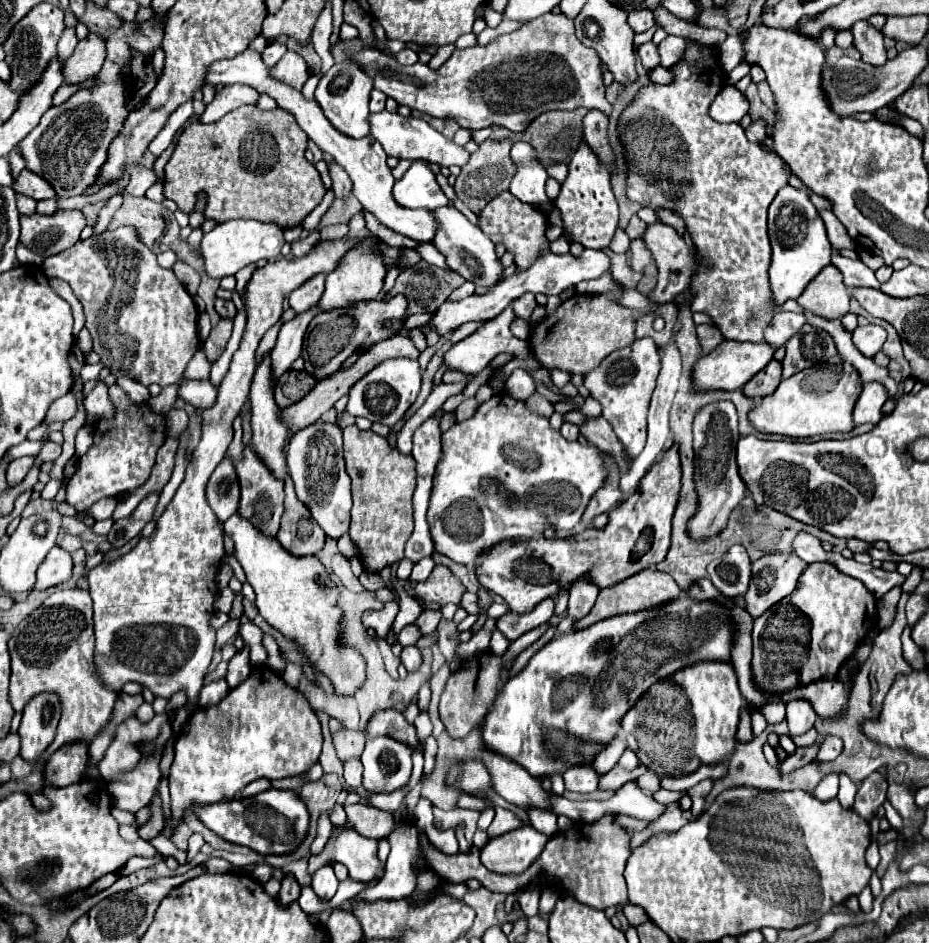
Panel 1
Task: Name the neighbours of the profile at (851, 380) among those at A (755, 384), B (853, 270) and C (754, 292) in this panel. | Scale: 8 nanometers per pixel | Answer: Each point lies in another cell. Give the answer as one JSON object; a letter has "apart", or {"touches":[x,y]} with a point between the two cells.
{"A":{"touches":[772,391]},"B":"apart","C":{"touches":[854,368]}}

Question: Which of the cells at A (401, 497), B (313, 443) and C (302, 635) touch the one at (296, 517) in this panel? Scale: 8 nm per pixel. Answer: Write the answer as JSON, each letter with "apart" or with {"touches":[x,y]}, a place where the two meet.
{"A":"apart","B":{"touches":[305,503]},"C":{"touches":[291,552]}}

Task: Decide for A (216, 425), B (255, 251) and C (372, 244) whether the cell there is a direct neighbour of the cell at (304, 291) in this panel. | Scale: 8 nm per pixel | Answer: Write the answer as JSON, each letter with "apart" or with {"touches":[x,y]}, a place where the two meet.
{"A":{"touches":[306,281]},"B":"apart","C":{"touches":[323,289]}}

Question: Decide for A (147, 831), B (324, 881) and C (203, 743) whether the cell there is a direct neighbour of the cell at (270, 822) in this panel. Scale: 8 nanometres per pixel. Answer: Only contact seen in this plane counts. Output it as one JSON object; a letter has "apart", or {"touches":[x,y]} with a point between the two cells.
{"A":"apart","B":"apart","C":{"touches":[213,802]}}

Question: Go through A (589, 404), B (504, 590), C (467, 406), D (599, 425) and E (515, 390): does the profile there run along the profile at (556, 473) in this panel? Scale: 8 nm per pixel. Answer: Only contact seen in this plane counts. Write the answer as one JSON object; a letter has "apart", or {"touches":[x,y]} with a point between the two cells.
{"A":"apart","B":{"touches":[494,544]},"C":{"touches":[471,416]},"D":{"touches":[595,446]},"E":{"touches":[513,397]}}

